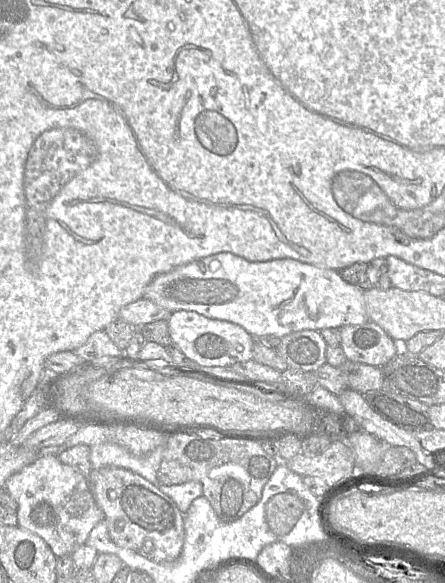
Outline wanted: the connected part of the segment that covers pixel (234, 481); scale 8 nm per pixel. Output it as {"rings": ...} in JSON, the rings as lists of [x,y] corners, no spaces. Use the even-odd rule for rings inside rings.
{"rings":[[[176,434],[165,437],[165,449],[157,473],[164,485],[178,485],[196,481],[202,485],[203,496],[209,501],[217,517],[231,523],[243,516],[261,499],[264,485],[281,461],[267,454],[260,442],[249,439],[210,439],[198,435]]]}

